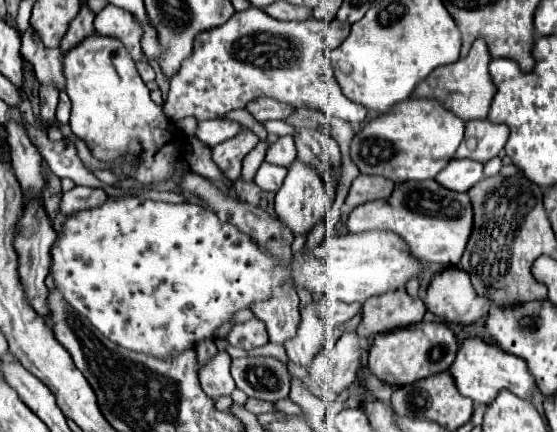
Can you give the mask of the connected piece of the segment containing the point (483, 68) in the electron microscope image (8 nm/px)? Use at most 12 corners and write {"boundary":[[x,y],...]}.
{"boundary":[[478,38],[414,90],[464,120],[486,118],[496,86]]}

